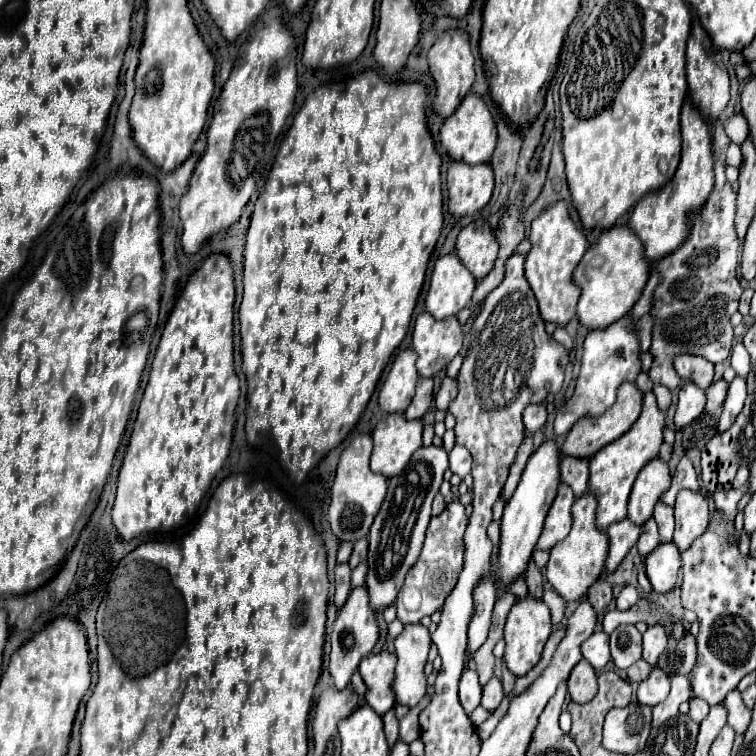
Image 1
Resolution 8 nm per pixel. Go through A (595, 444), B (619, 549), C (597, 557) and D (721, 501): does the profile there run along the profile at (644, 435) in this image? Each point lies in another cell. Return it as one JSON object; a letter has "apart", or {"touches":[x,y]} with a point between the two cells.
{"A":{"touches":[625,431]},"B":{"touches":[614,522]},"C":{"touches":[596,510]},"D":"apart"}

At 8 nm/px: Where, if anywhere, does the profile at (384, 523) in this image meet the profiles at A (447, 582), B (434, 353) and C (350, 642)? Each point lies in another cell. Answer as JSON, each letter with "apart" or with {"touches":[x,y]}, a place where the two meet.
{"A":{"touches":[416,560]},"B":"apart","C":{"touches":[369,599]}}

